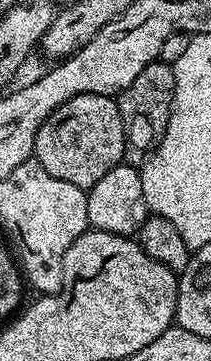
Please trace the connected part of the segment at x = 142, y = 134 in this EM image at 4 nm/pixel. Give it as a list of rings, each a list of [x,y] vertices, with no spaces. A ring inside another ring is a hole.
[[[153,61],[138,73],[137,78],[117,95],[123,131],[132,163],[139,164],[159,147],[169,124],[171,105],[175,99],[175,68],[172,63]]]

